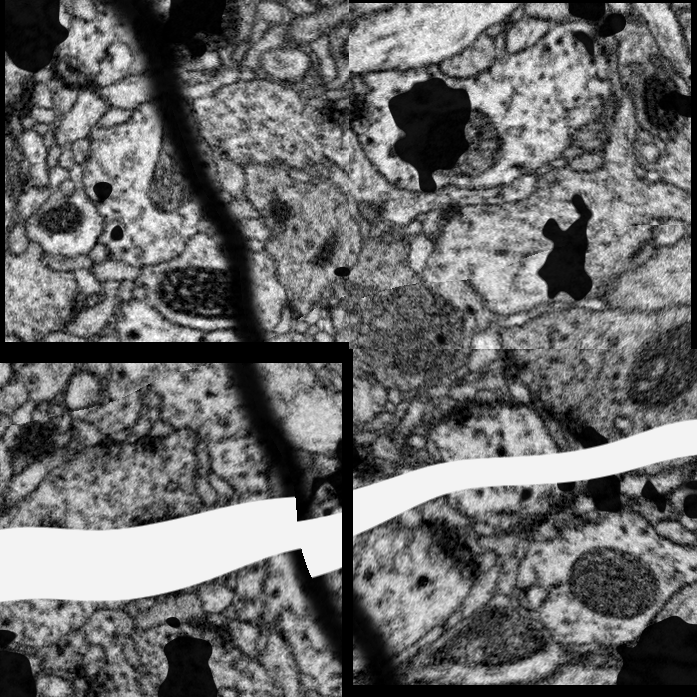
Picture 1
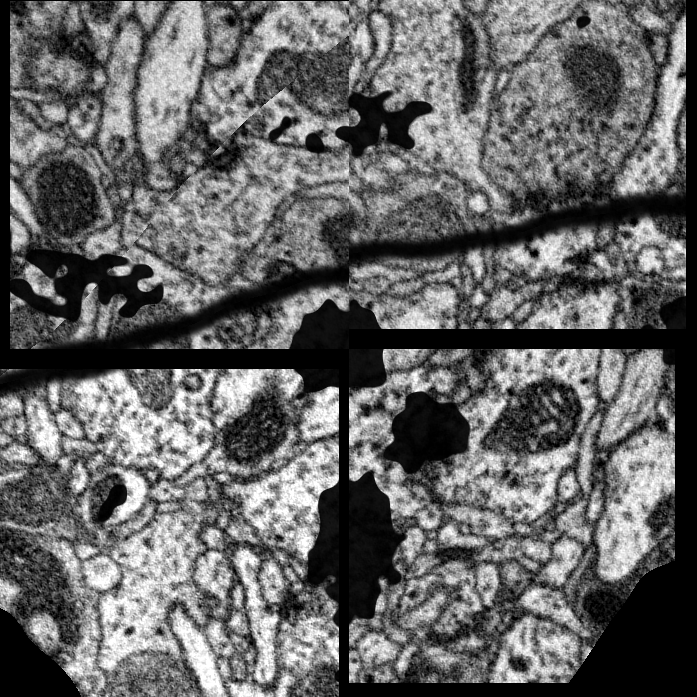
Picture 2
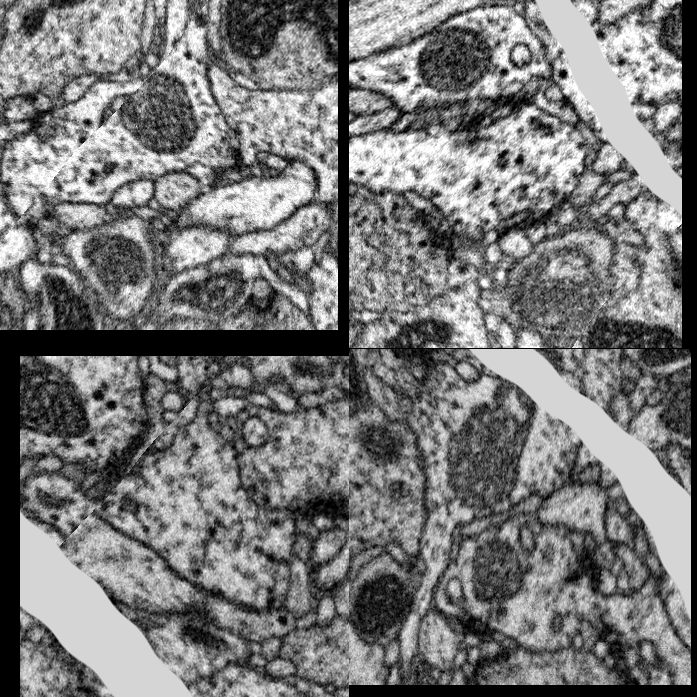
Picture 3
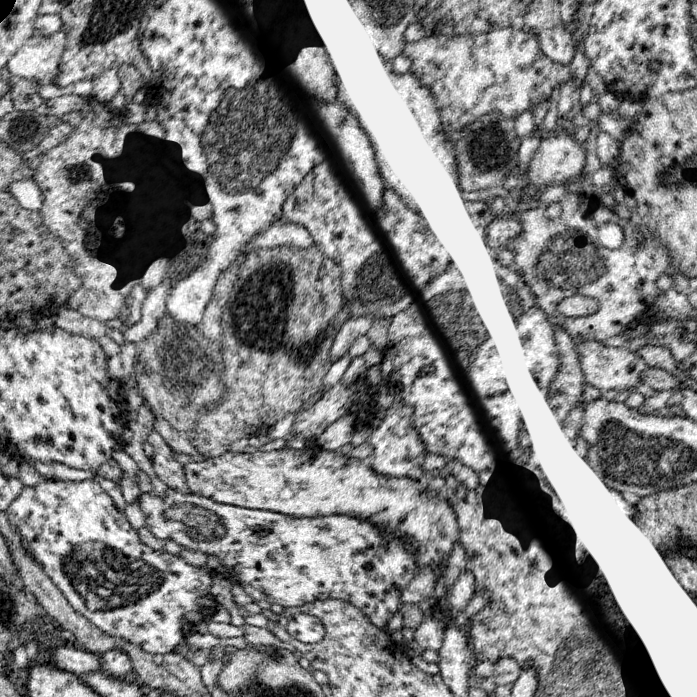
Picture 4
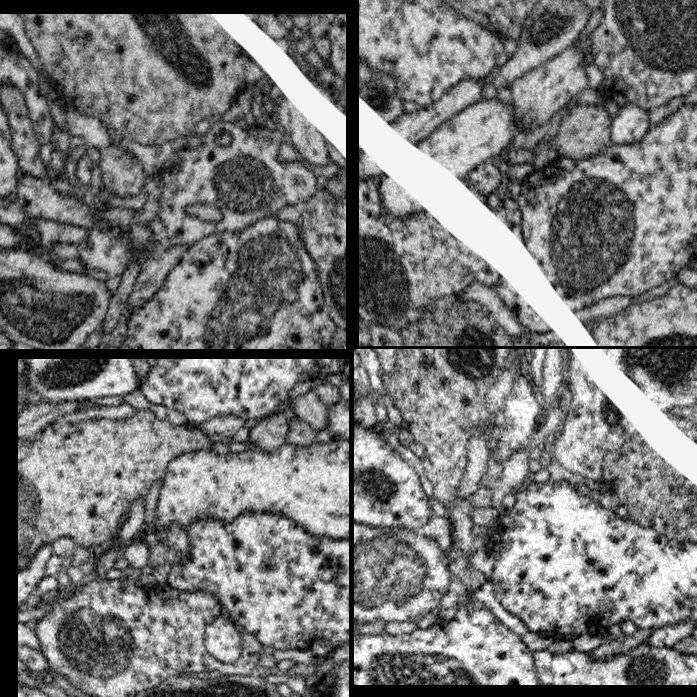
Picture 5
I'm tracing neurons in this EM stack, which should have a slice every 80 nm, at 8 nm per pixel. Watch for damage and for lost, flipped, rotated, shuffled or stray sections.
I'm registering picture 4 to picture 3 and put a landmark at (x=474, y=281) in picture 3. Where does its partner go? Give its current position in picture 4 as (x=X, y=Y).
(x=106, y=311)

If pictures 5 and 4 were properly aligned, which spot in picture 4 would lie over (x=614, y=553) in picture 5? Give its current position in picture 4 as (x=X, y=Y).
(x=6, y=354)

